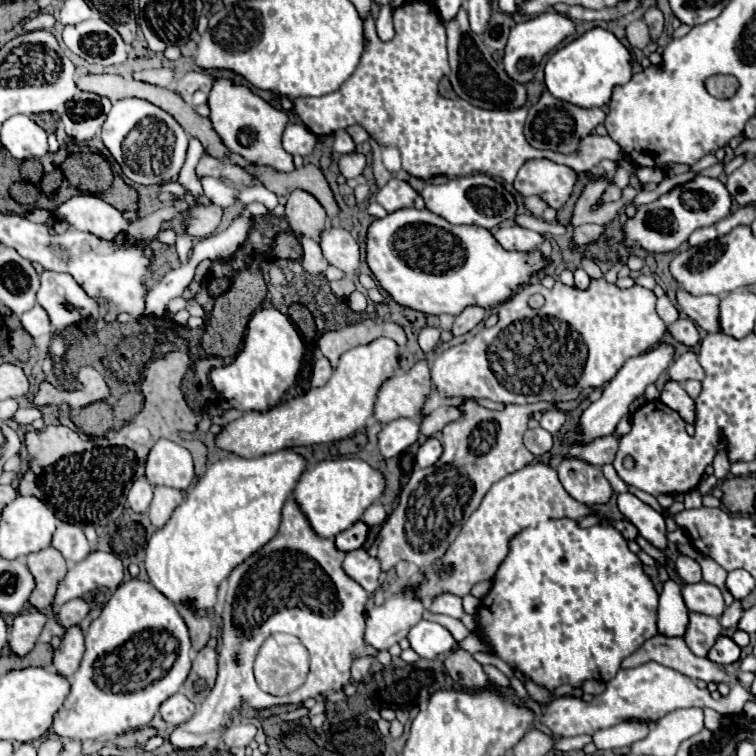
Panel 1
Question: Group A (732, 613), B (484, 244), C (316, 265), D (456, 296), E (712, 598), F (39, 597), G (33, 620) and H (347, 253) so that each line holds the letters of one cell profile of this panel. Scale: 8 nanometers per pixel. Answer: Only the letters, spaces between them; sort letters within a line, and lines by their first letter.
A
B D
C
E
F
G
H

